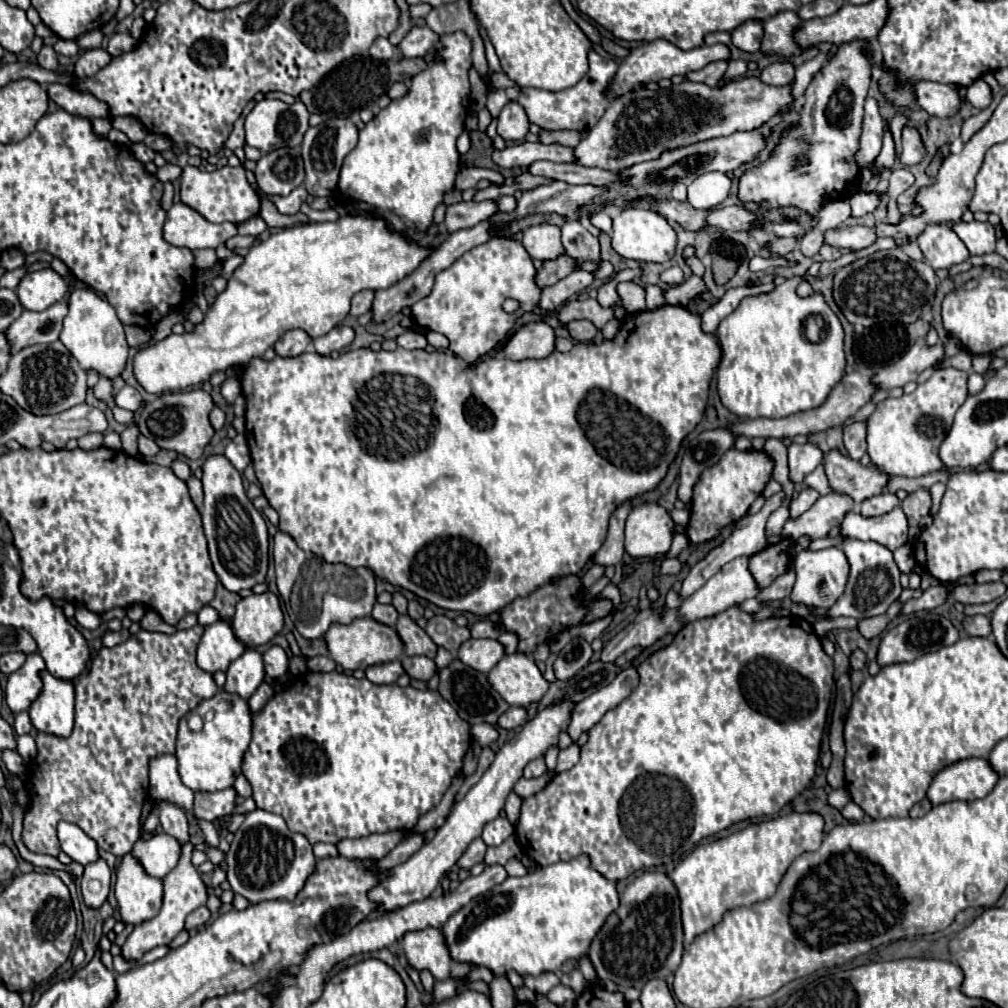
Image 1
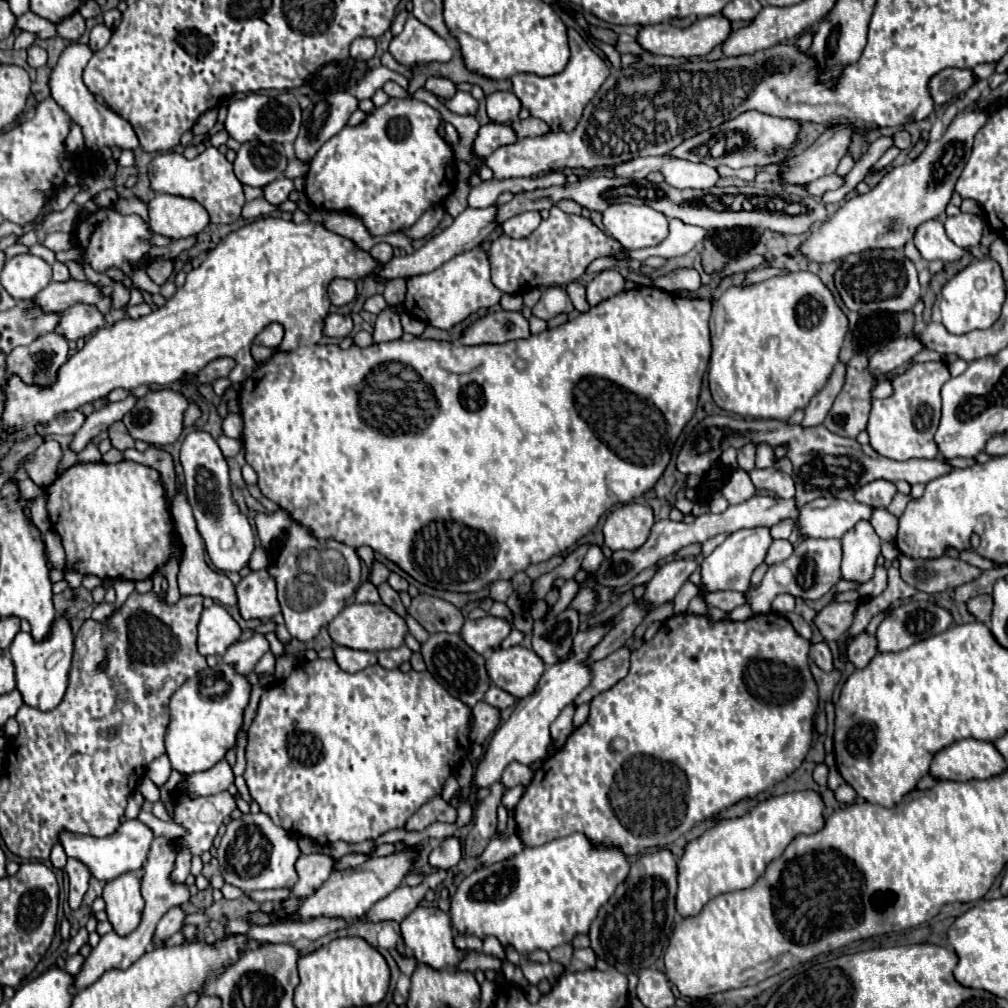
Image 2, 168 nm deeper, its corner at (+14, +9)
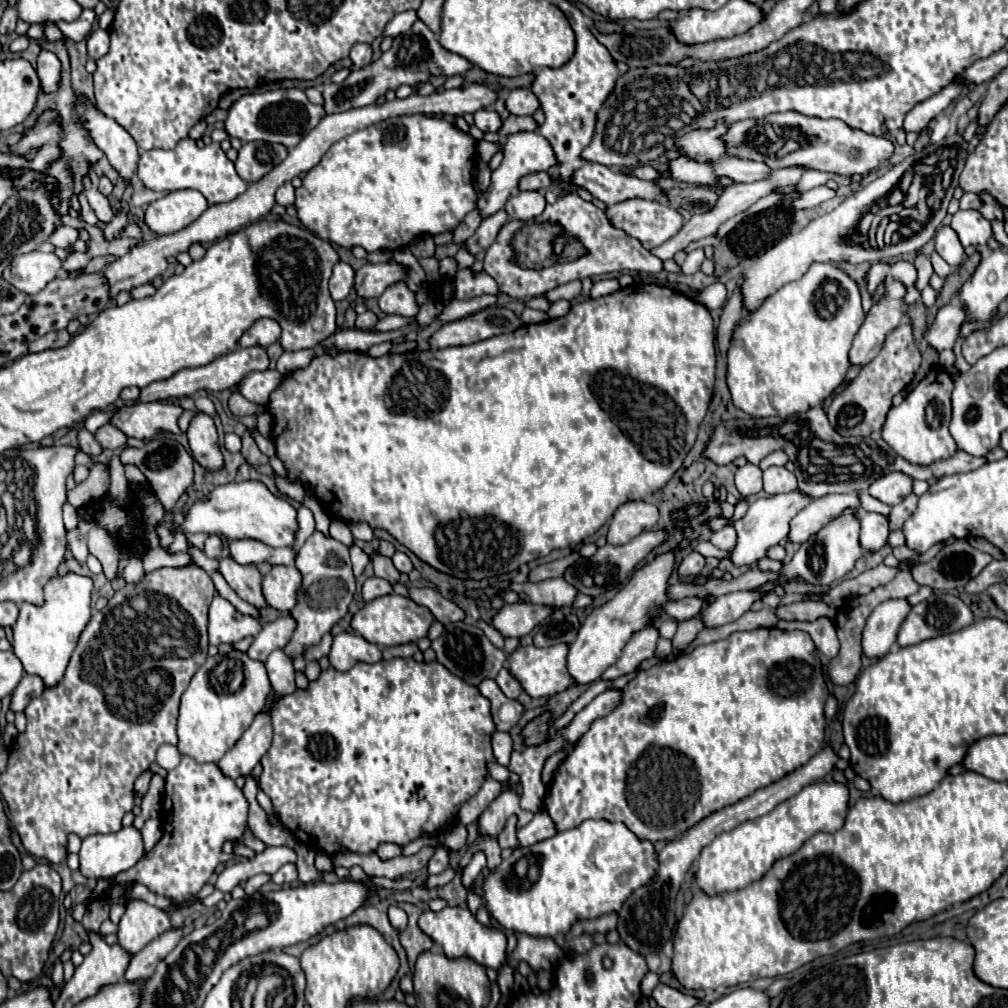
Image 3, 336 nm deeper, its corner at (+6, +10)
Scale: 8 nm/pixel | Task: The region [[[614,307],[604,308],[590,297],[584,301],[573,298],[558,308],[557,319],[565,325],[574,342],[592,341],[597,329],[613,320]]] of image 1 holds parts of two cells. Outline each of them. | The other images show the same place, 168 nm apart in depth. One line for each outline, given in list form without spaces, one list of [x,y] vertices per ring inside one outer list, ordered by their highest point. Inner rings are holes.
[[[590,297],[584,301],[573,298],[558,308],[557,319],[564,325],[572,321],[587,320],[597,329],[601,329],[608,320],[613,320],[614,307],[604,308],[596,299]]]
[[[587,320],[572,321],[565,327],[574,342],[592,341],[597,334],[597,328]]]

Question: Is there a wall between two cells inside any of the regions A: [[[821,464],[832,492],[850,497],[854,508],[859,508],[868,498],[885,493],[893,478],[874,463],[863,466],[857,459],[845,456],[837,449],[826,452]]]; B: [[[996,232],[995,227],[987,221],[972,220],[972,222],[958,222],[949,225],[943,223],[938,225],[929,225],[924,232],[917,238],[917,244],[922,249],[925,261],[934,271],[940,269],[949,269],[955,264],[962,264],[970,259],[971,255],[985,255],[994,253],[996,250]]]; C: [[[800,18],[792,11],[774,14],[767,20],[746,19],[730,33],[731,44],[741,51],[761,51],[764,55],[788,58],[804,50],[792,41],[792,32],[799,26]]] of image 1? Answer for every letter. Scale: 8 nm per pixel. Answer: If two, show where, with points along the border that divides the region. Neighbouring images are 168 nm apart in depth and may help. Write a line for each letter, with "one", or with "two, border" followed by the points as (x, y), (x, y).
A: one
B: two, border (951, 225), (950, 227), (965, 245), (970, 255)
C: two, border (763, 21), (762, 36), (761, 50)

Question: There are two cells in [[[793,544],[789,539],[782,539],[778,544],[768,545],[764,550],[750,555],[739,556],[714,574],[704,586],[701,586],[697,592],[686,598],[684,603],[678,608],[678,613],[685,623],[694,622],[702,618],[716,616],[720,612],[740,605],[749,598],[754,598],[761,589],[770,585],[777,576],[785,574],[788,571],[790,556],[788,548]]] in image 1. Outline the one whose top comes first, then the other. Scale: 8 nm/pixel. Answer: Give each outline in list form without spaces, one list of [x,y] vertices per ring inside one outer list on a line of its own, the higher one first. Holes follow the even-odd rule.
[[[782,539],[778,544],[768,545],[764,550],[750,557],[750,571],[757,579],[761,589],[770,585],[777,576],[788,571],[790,556],[788,548],[793,544],[789,539]]]
[[[743,555],[722,566],[722,569],[714,574],[704,586],[686,598],[677,610],[685,623],[694,622],[694,620],[716,616],[730,607],[756,597],[758,593],[761,593],[761,587],[759,587],[757,579],[754,578],[753,571],[750,571],[750,555]]]

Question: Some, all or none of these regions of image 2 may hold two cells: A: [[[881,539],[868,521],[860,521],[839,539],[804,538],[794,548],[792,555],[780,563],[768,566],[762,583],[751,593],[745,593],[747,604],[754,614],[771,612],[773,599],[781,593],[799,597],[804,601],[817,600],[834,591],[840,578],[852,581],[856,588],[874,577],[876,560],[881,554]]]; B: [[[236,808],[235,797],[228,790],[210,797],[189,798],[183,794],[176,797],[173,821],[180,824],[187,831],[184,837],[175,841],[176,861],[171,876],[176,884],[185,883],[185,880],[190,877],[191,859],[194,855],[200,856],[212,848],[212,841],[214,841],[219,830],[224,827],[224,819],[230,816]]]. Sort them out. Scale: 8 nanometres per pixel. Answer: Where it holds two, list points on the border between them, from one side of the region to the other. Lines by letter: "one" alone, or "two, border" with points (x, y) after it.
A: two, border (841, 540), (840, 558), (841, 576)
B: one

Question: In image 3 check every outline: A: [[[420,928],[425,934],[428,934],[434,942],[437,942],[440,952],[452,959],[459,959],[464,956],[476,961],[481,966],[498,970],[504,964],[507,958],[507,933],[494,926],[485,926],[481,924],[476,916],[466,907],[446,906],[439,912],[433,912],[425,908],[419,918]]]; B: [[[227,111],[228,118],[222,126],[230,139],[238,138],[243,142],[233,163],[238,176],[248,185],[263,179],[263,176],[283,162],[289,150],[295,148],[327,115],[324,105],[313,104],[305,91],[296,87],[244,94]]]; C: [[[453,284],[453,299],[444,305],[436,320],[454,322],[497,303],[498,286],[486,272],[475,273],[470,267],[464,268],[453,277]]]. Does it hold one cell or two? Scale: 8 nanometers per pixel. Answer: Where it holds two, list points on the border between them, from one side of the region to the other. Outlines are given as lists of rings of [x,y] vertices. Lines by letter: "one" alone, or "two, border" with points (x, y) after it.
A: one
B: two, border (243, 143), (253, 140), (281, 143), (288, 151)
C: two, border (495, 295), (482, 294), (470, 299), (458, 300), (455, 297), (453, 298)

